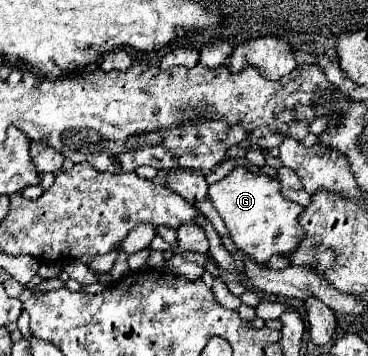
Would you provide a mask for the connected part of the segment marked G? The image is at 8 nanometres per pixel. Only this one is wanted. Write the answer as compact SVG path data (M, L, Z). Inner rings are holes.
M236 166L226 178L210 186L208 196L236 246L244 250L254 262L266 264L272 256L290 258L290 254L294 254L294 250L298 250L302 244L304 234L298 218L304 208L282 196L278 178L270 178L262 172L254 176L250 170Z

